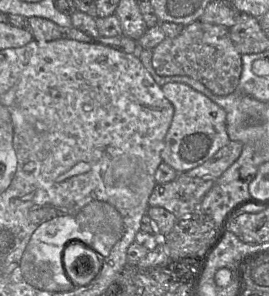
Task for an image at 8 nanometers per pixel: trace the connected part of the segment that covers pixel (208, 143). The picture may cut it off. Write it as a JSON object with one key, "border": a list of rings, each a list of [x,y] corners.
{"border":[[[170,82],[161,88],[174,108],[173,119],[165,136],[161,158],[178,173],[184,173],[203,164],[229,143],[230,139],[226,131],[226,113],[218,104],[187,84]]]}

